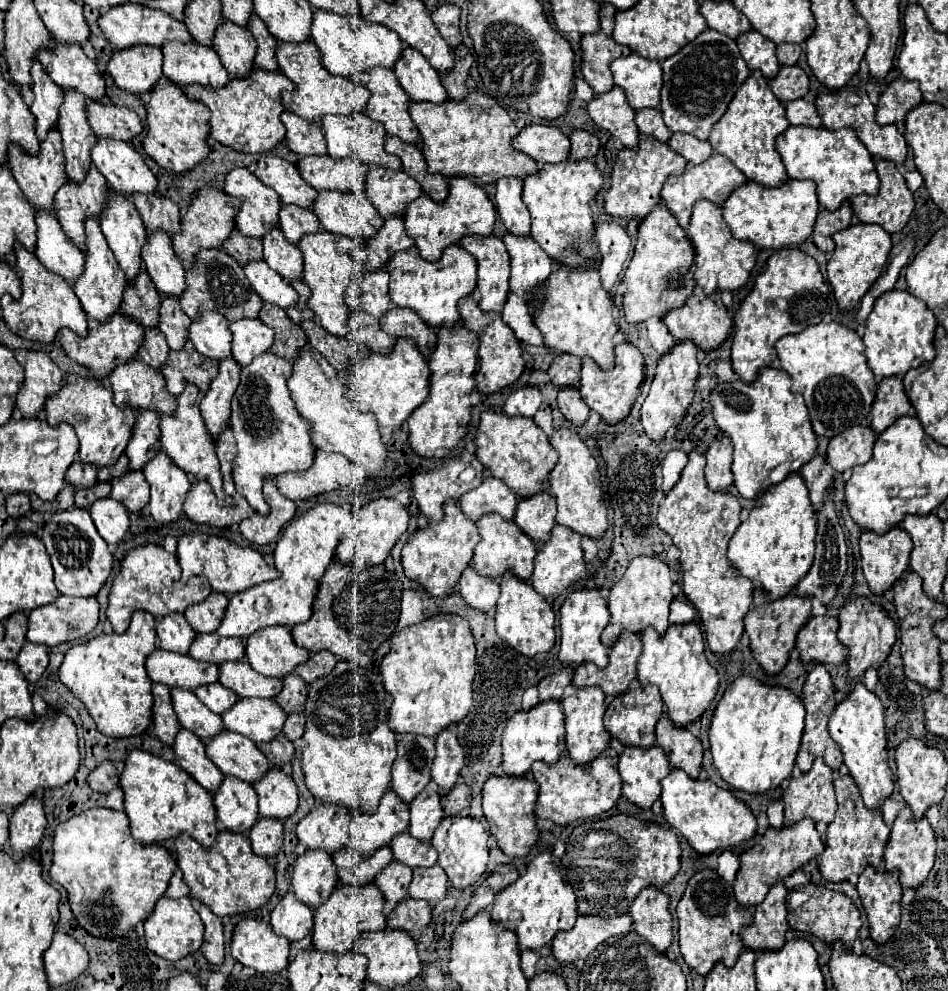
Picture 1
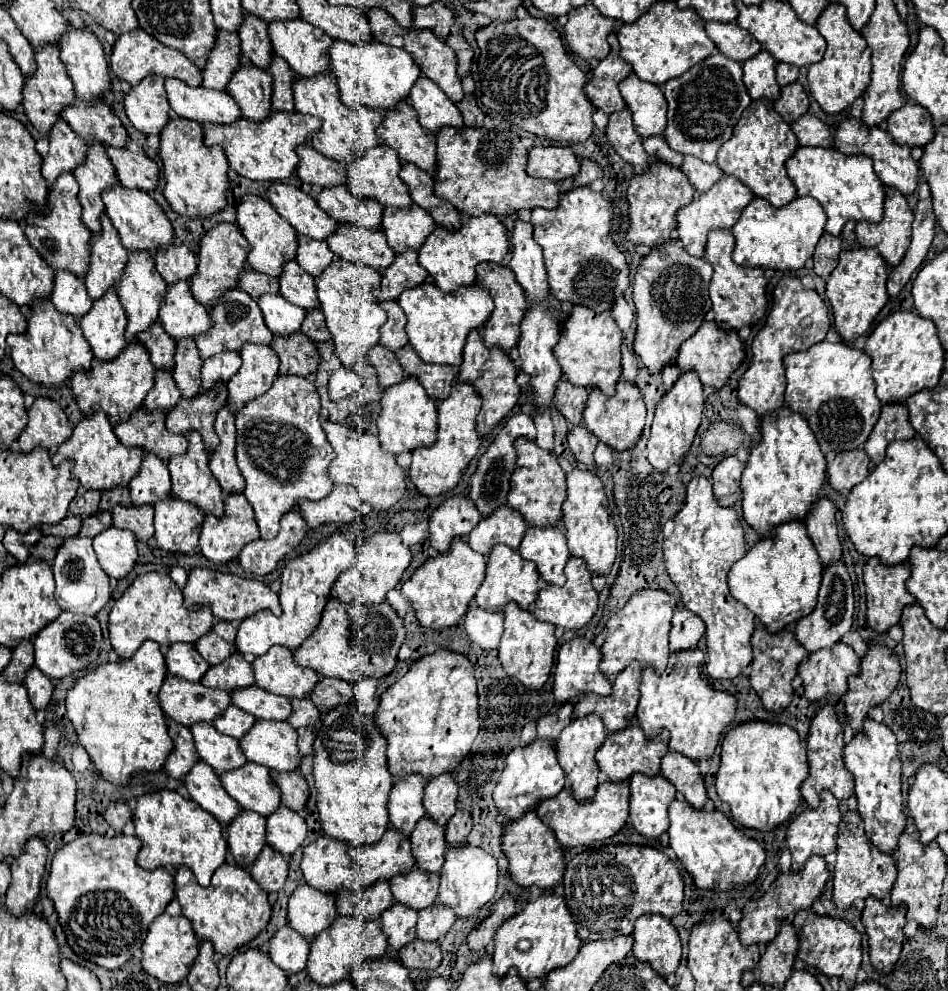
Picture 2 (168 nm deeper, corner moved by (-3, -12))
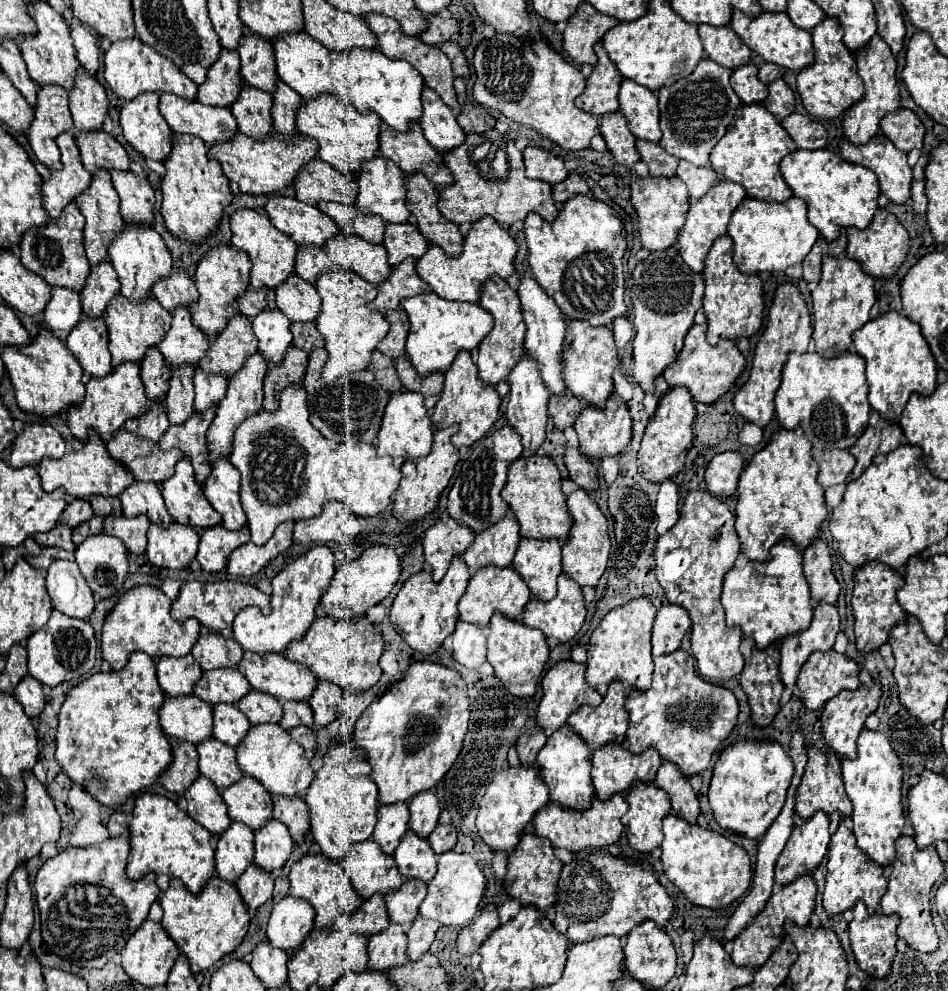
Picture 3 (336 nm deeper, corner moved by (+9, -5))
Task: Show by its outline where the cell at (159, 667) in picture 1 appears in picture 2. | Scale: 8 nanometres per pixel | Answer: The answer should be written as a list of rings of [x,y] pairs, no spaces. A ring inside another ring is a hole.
[[[167,676],[159,692],[163,712],[183,726],[213,722],[231,704],[227,692],[203,688],[203,684],[185,684],[177,676]]]

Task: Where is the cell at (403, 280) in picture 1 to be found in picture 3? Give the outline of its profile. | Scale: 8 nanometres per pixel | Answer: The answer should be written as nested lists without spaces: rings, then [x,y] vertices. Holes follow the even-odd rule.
[[[435,293],[409,297],[401,301],[401,307],[409,317],[405,355],[421,375],[427,375],[431,371],[447,371],[457,355],[457,349],[475,349],[493,327],[491,313],[485,311],[479,303],[445,301]]]

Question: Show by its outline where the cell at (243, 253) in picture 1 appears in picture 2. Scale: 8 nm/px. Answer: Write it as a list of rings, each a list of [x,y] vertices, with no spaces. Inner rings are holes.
[[[247,268],[239,280],[239,288],[257,300],[263,294],[279,294],[279,280]]]

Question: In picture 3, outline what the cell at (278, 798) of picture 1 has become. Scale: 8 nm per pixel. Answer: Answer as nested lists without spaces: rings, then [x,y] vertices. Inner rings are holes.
[[[269,819],[263,829],[255,831],[255,865],[261,869],[279,869],[293,851],[293,837],[277,819]]]

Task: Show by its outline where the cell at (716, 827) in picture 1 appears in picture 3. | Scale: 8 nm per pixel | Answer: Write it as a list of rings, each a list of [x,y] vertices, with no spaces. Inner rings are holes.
[[[669,813],[663,821],[663,843],[661,843],[661,863],[667,879],[677,885],[683,895],[695,905],[703,907],[725,907],[739,899],[751,885],[751,861],[743,847],[725,839],[713,829],[703,829],[697,823],[679,819]]]

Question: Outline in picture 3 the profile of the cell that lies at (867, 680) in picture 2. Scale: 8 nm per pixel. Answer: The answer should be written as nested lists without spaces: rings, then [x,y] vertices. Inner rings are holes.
[[[873,679],[873,687],[859,685],[857,691],[843,689],[843,691],[839,691],[839,695],[829,699],[825,703],[823,715],[821,715],[821,729],[823,729],[823,737],[825,737],[825,747],[831,747],[841,757],[855,759],[857,757],[857,749],[855,749],[857,735],[863,729],[867,715],[871,715],[877,709],[879,699],[881,699],[881,681],[879,679]]]

